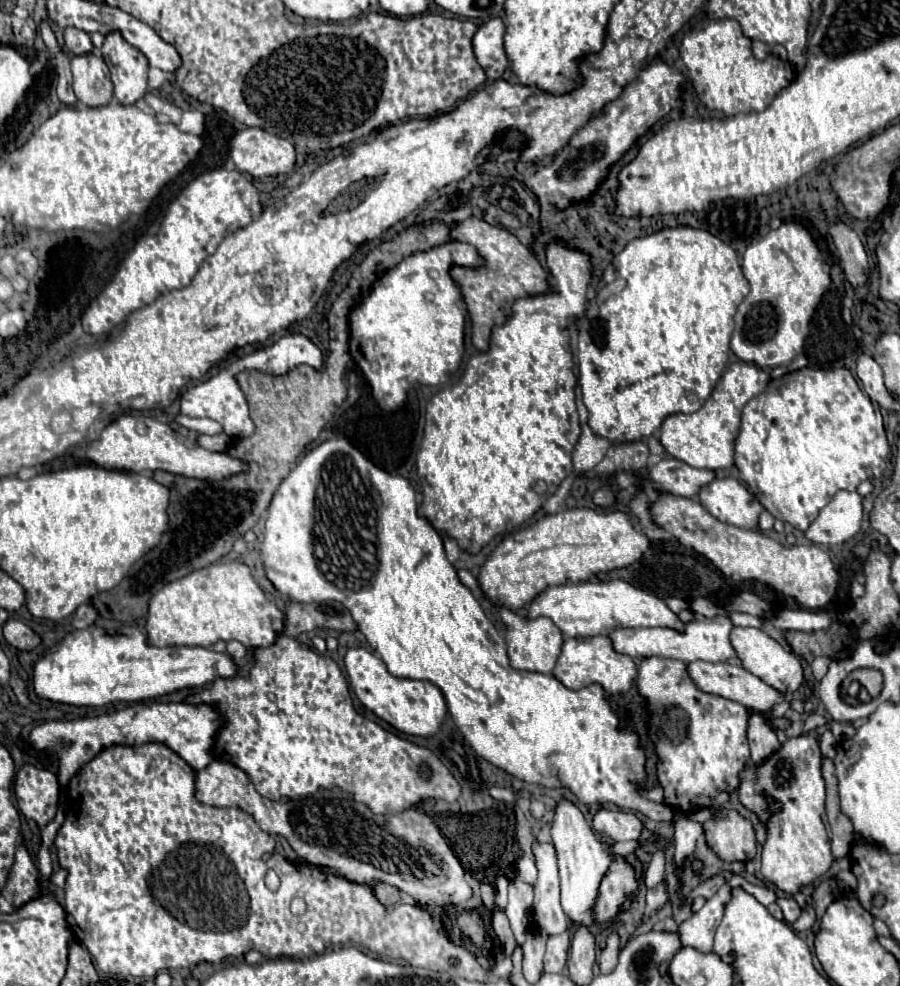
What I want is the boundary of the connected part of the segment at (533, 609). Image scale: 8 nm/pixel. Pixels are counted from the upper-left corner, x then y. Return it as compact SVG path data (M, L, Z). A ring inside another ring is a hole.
M606 581L606 583L574 583L548 587L538 595L530 607L528 617L550 617L564 637L594 637L608 635L622 627L670 627L674 631L684 631L684 623L668 605L656 595L642 591L626 581Z

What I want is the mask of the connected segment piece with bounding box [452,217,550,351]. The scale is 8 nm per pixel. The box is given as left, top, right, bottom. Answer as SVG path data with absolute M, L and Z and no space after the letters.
M470 217L452 227L452 239L466 241L478 249L484 257L484 267L452 267L452 277L460 283L468 313L472 319L472 343L480 351L488 351L490 335L496 325L502 325L512 315L512 301L518 297L536 297L550 291L548 273L542 269L538 259L526 249L512 233L494 227L484 219Z

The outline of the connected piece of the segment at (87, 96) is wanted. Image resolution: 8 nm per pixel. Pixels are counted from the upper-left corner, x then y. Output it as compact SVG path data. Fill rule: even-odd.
M88 53L72 59L72 87L86 107L102 107L112 101L112 81L102 57Z

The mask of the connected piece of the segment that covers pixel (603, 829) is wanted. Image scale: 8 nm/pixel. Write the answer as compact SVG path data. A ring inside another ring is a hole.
M598 809L592 819L594 831L610 835L614 841L636 841L644 829L642 821L630 811Z

